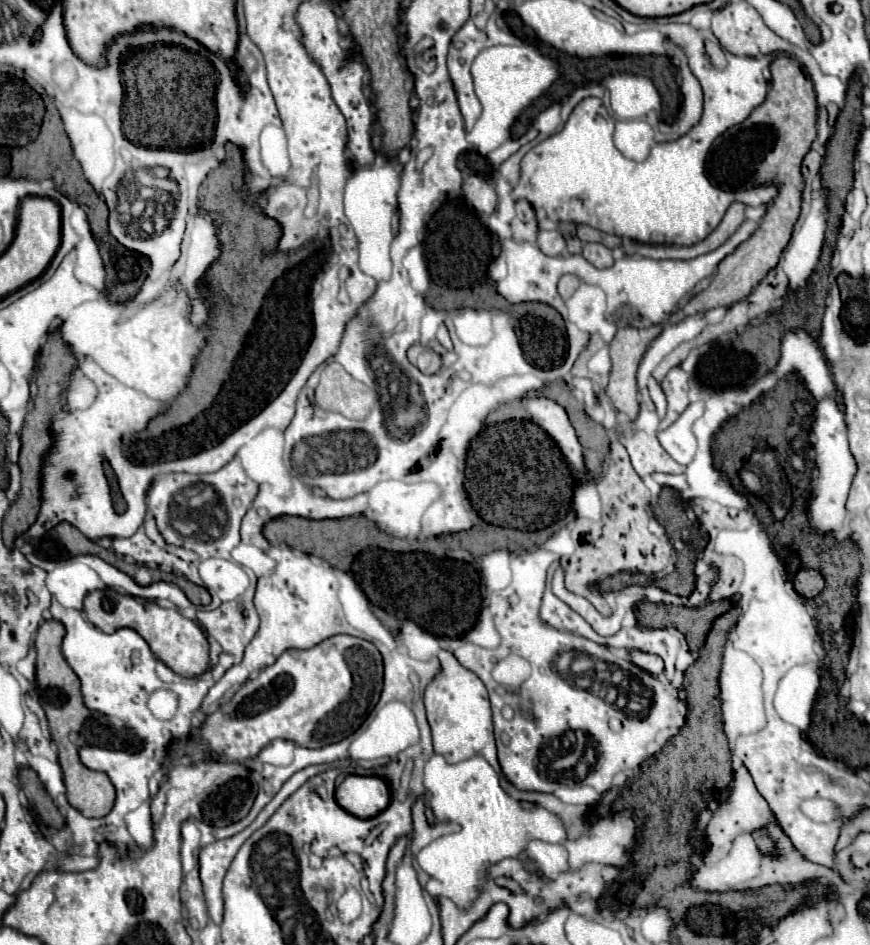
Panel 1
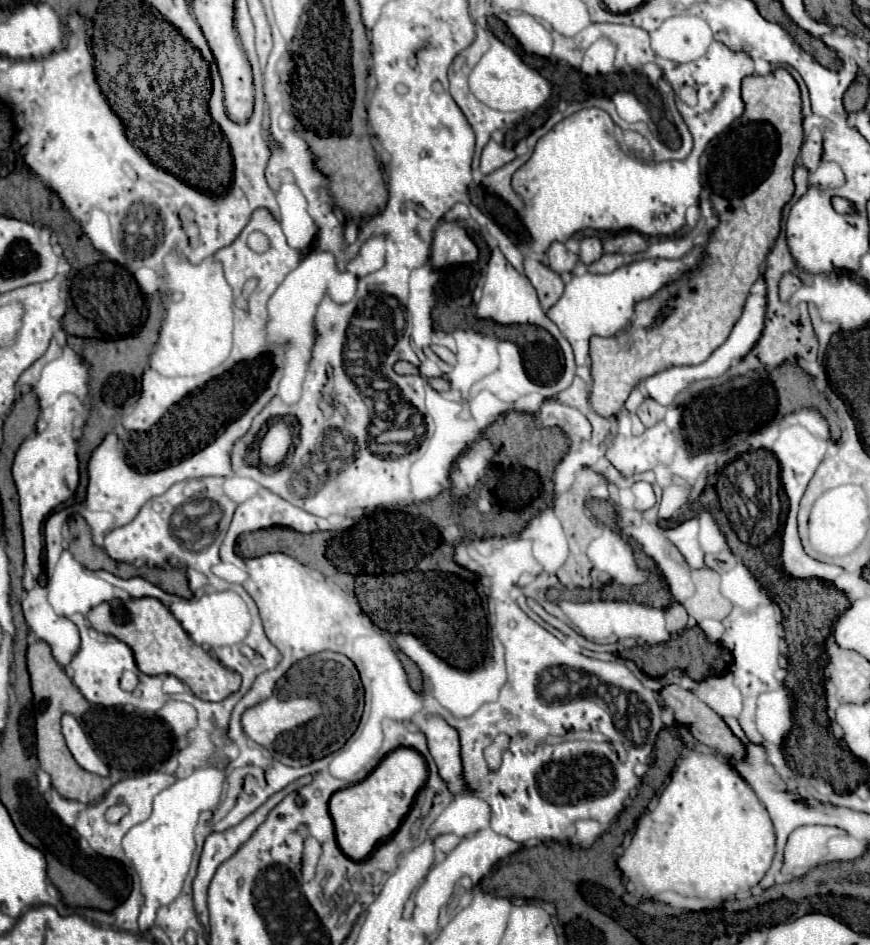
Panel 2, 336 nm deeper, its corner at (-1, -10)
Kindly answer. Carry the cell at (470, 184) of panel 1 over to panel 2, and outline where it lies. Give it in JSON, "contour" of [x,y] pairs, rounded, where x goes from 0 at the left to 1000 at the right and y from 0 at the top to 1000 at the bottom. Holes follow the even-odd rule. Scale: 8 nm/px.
{"contour":[[[514,233],[505,237],[498,250],[495,265],[495,277],[500,284],[509,284],[514,279],[525,277],[546,277],[548,271],[551,265],[532,239]]]}

